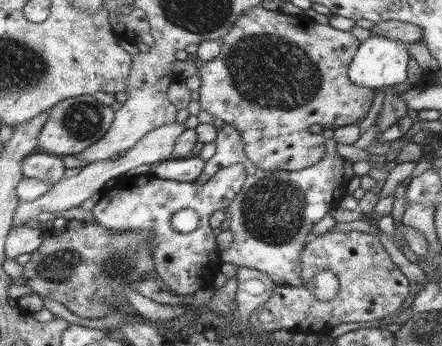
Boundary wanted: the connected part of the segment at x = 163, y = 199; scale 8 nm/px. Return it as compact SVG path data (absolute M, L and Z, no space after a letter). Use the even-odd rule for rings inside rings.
M225 167L209 177L205 183L179 183L171 179L159 179L153 175L129 177L117 185L105 189L101 199L91 209L95 221L107 231L117 233L143 233L145 245L153 255L153 269L157 277L175 297L193 295L199 289L211 289L213 279L219 273L221 257L217 251L213 229L209 229L209 215L223 207L229 207L245 179L243 167ZM181 209L193 209L199 215L199 227L193 233L177 233L171 229L171 215Z

